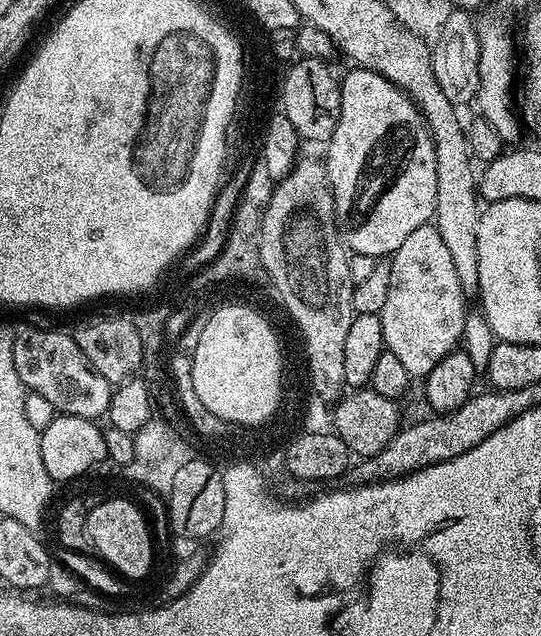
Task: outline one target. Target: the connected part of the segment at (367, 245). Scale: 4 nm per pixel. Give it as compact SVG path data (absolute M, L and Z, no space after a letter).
M359 67L349 68L349 73L340 81L340 118L336 124L336 130L332 140L327 142L328 157L323 158L324 169L328 172L328 186L332 190L332 199L336 204L336 216L348 220L348 233L346 229L346 244L352 253L366 255L377 259L387 258L402 247L403 241L410 235L410 231L418 231L418 227L429 224L436 216L436 200L438 199L438 171L436 170L436 156L434 155L434 143L432 133L424 122L418 106L412 102L403 91L394 87L382 75L378 75L369 69Z

